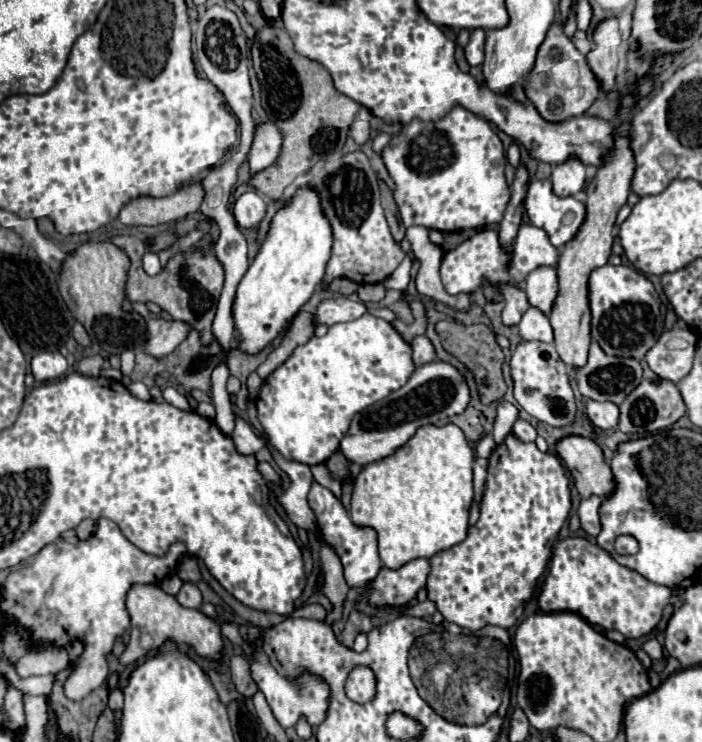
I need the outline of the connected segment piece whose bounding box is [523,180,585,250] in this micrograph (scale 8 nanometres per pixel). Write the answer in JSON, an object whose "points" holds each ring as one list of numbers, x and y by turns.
{"points":[[531,180,523,208,533,226,543,228,555,248,563,248,585,220,585,204,573,196,559,198,551,190,549,180]]}

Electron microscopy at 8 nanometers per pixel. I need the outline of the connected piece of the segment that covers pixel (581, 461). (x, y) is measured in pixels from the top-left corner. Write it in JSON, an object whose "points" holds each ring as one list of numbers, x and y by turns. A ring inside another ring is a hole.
{"points":[[565,436,555,444,557,456,569,470,573,484,581,498,589,498,593,494,607,496,613,490,613,474,611,468,603,462,601,448,585,436]]}

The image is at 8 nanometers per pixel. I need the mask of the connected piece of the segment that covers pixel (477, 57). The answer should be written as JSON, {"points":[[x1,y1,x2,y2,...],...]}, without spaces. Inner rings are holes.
{"points":[[481,28,473,30,469,44,465,46,465,58,471,66,477,66,483,62,483,44,485,44,485,30]]}

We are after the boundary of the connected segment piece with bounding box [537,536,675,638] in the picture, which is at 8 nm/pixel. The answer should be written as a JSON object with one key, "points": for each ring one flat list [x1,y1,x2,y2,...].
{"points":[[573,536,557,542,537,602,543,612,575,612,603,630,619,630,625,638,641,638,657,626,663,608,675,602,675,594,671,588,653,584,635,570,621,566,587,538]]}

